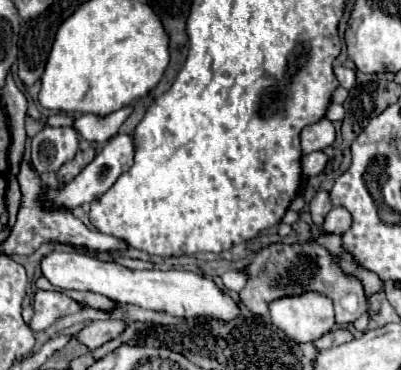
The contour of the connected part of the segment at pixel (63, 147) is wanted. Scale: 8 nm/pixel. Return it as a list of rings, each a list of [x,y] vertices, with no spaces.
[[[45,126],[39,134],[33,136],[31,144],[31,164],[43,172],[57,172],[63,162],[69,162],[79,148],[79,134],[73,126],[53,128]]]

